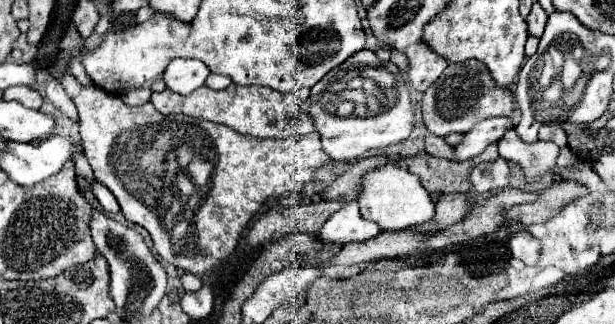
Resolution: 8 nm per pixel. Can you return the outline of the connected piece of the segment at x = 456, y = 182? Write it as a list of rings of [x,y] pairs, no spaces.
[[[496,143],[486,147],[476,159],[458,162],[438,159],[428,153],[407,157],[408,170],[416,174],[429,193],[458,193],[472,189],[469,181],[474,165],[498,159]]]

